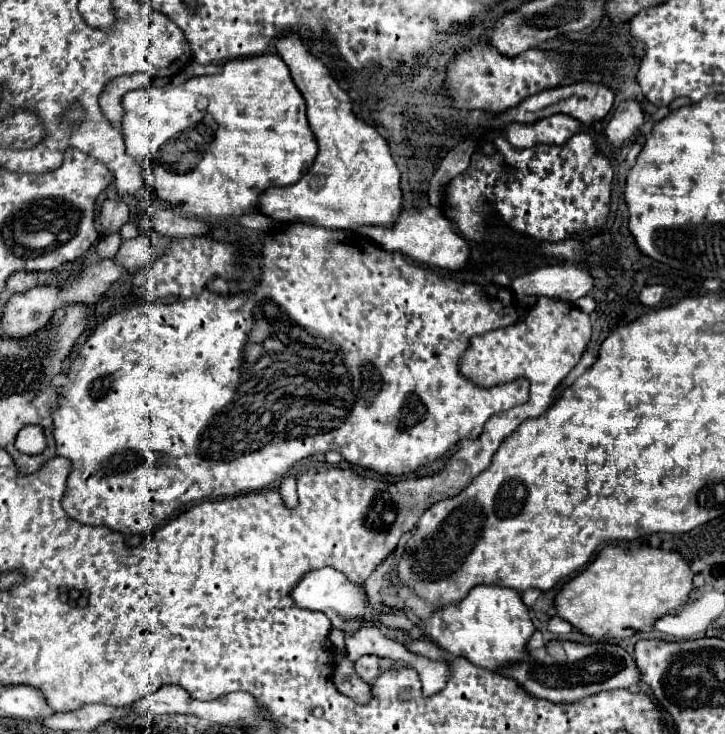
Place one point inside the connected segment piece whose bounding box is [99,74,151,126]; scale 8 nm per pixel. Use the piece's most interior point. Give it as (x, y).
(110, 100)

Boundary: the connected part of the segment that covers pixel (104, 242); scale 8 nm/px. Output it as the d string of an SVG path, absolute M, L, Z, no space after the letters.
M107 232L101 238L101 242L97 244L97 254L103 256L103 258L113 258L115 252L117 252L117 248L119 248L119 244L121 244L119 232Z

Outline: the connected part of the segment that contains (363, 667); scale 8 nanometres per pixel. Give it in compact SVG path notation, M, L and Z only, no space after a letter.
M367 654L367 656L361 656L357 662L355 662L355 670L359 674L359 678L363 678L365 682L371 682L377 674L379 674L379 658L373 656L373 654Z

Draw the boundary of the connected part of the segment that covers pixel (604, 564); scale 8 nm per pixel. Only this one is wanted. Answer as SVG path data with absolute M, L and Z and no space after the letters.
M605 546L587 570L561 588L555 598L555 608L561 618L597 642L629 638L641 628L653 626L661 616L685 606L695 588L693 576L689 562L679 552L653 546L635 550Z

